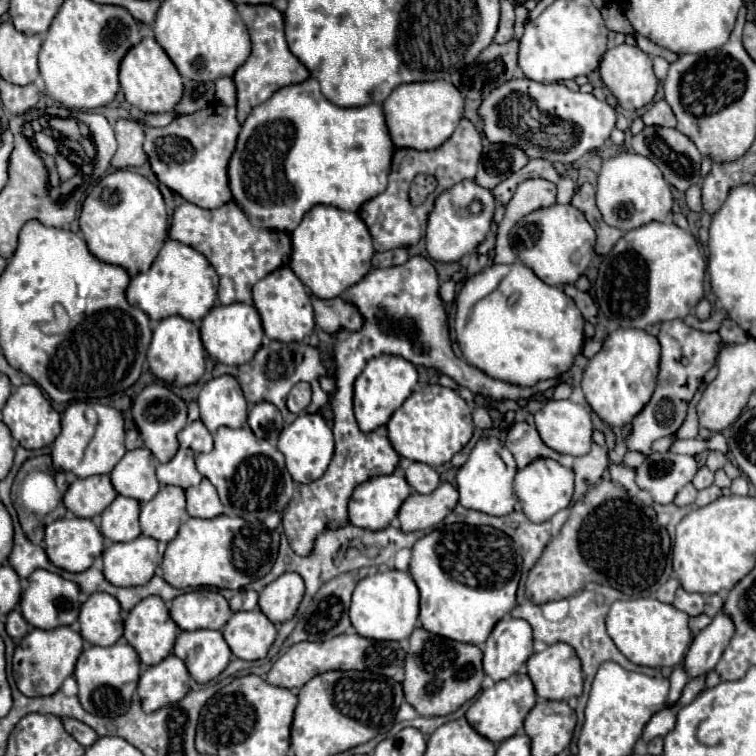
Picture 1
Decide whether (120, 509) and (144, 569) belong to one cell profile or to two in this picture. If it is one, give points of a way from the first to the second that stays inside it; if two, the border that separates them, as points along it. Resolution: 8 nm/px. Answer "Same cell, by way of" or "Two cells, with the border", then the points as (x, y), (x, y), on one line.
Two cells, with the border (108, 543), (133, 541), (134, 539), (140, 537), (141, 534)

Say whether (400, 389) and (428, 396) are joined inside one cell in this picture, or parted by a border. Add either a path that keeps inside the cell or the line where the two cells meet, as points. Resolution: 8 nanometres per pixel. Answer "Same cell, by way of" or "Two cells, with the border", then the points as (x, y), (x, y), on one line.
Two cells, with the border (386, 426), (390, 417), (412, 395), (413, 390), (420, 385)

